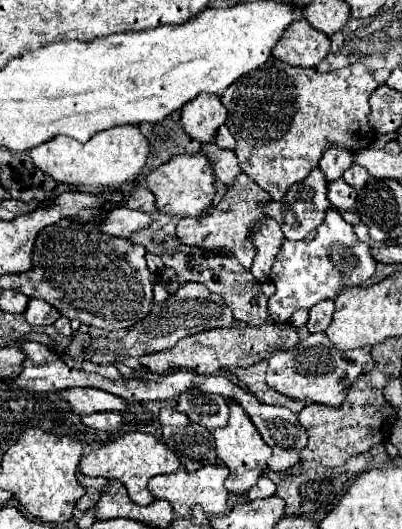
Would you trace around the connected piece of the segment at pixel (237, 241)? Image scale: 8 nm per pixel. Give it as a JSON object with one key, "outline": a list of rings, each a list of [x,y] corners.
{"outline":[[[242,172],[236,176],[234,184],[228,186],[222,200],[216,206],[210,206],[206,214],[202,214],[200,218],[182,218],[176,226],[176,238],[182,244],[198,246],[202,250],[226,248],[228,252],[232,252],[236,256],[236,260],[244,266],[244,270],[250,270],[252,258],[254,258],[254,248],[252,248],[252,242],[248,240],[248,228],[252,226],[254,220],[264,216],[260,212],[260,208],[256,206],[258,202],[264,202],[264,200],[270,200],[270,196]]]}

